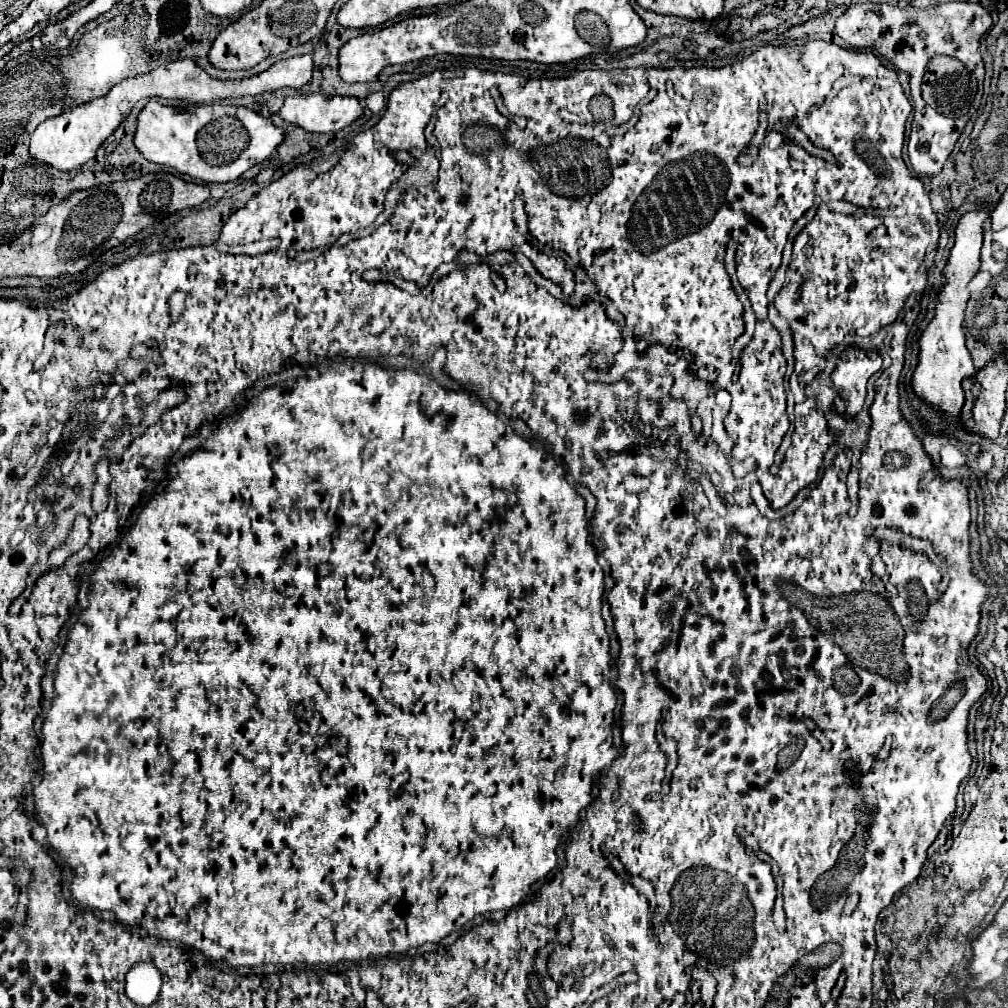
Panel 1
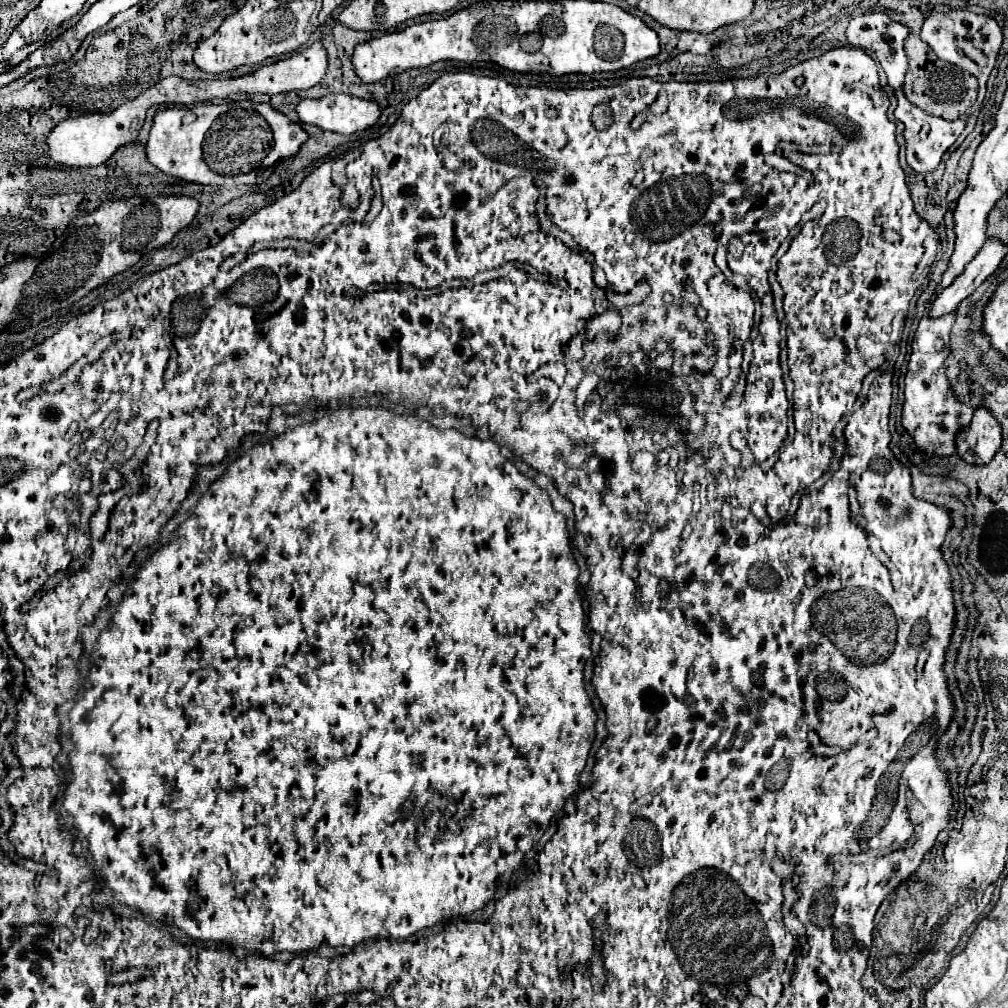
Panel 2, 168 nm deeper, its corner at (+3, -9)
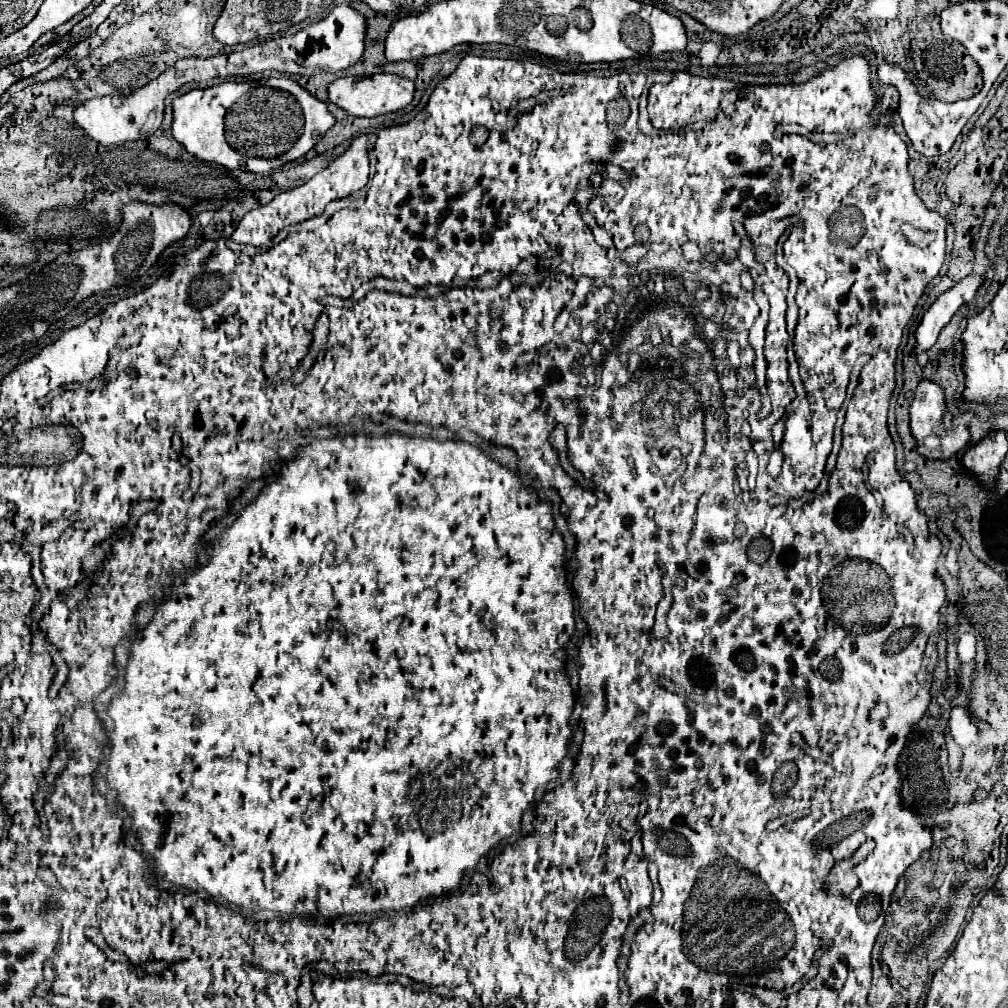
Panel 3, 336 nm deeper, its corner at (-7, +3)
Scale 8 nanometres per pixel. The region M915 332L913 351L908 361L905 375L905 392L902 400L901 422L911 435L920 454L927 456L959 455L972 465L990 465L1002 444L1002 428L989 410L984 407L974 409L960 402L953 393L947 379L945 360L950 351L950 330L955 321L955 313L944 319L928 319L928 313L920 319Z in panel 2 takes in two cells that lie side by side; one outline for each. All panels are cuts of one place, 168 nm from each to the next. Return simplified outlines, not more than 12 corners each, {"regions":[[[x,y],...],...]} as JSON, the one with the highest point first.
{"regions":[[[955,313],[920,319],[901,422],[920,454],[952,456],[974,407],[945,360]],[[974,409],[956,436],[956,454],[972,465],[990,465],[1002,428],[989,410]]]}

